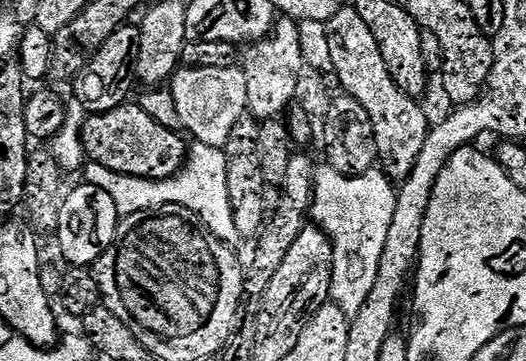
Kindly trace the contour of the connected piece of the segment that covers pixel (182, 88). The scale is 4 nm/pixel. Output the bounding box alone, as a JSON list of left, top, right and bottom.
[169,67,246,149]

